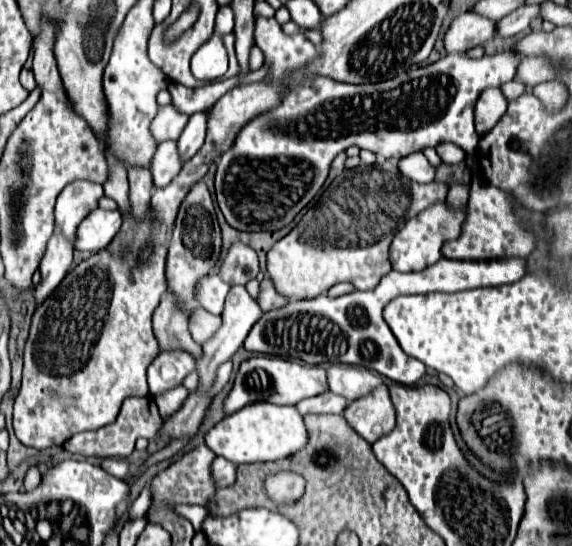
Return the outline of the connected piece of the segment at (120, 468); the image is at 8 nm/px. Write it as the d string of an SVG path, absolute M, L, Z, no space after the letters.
M106 458L106 460L102 460L100 466L102 466L102 470L106 470L108 474L112 474L112 476L116 476L116 478L126 480L126 476L128 476L128 462L126 462L126 460Z

